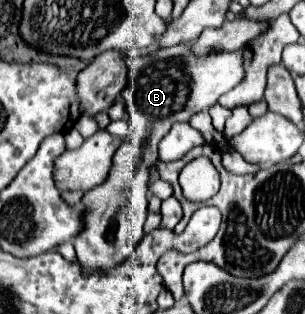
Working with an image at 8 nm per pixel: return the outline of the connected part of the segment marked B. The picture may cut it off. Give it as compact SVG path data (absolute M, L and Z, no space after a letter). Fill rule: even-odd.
M178 44L146 56L128 58L126 64L128 86L122 96L126 100L126 120L132 136L124 140L114 154L114 166L108 180L88 190L82 198L86 228L74 238L74 248L84 274L106 272L126 262L144 236L142 226L148 214L148 168L158 160L158 142L168 134L172 124L188 122L192 114L208 110L224 92L232 90L244 78L242 50L194 56L186 44ZM128 196L134 196L134 204L128 202Z

